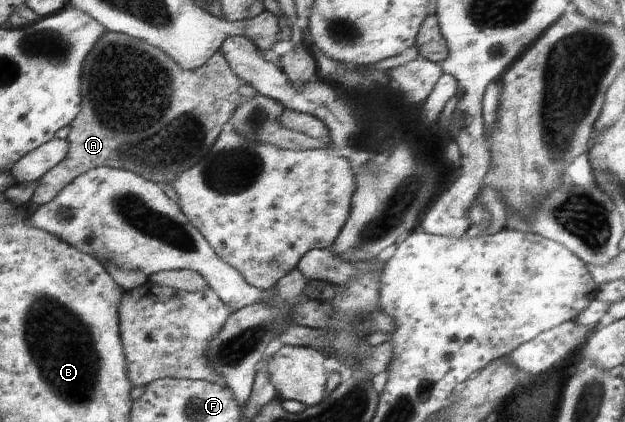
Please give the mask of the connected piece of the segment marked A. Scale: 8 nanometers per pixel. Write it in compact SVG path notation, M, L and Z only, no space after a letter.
M106 31L94 49L85 56L81 87L83 109L70 123L71 131L67 137L69 149L65 159L45 173L32 195L31 203L37 207L50 202L85 170L99 166L129 170L159 187L173 185L181 172L197 166L209 153L223 125L244 99L241 89L248 84L236 76L221 49L204 66L184 70L149 43L113 33Z

